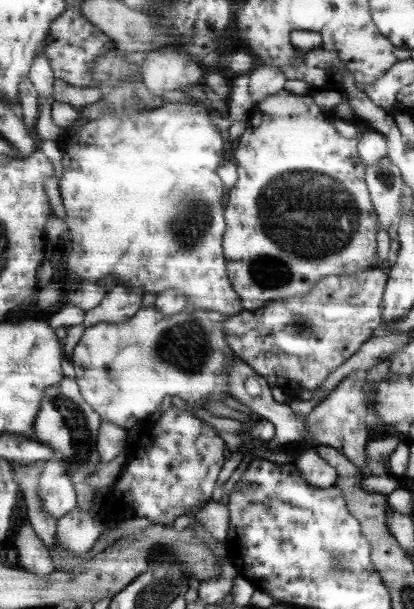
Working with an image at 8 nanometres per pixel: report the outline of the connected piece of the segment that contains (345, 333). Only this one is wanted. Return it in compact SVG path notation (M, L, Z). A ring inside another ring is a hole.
M381 268L365 269L353 275L323 277L305 296L281 298L263 310L241 310L226 316L227 342L234 354L261 375L271 387L283 387L288 393L303 389L315 391L338 366L362 348L374 330L382 326L382 300L388 280L388 275Z

